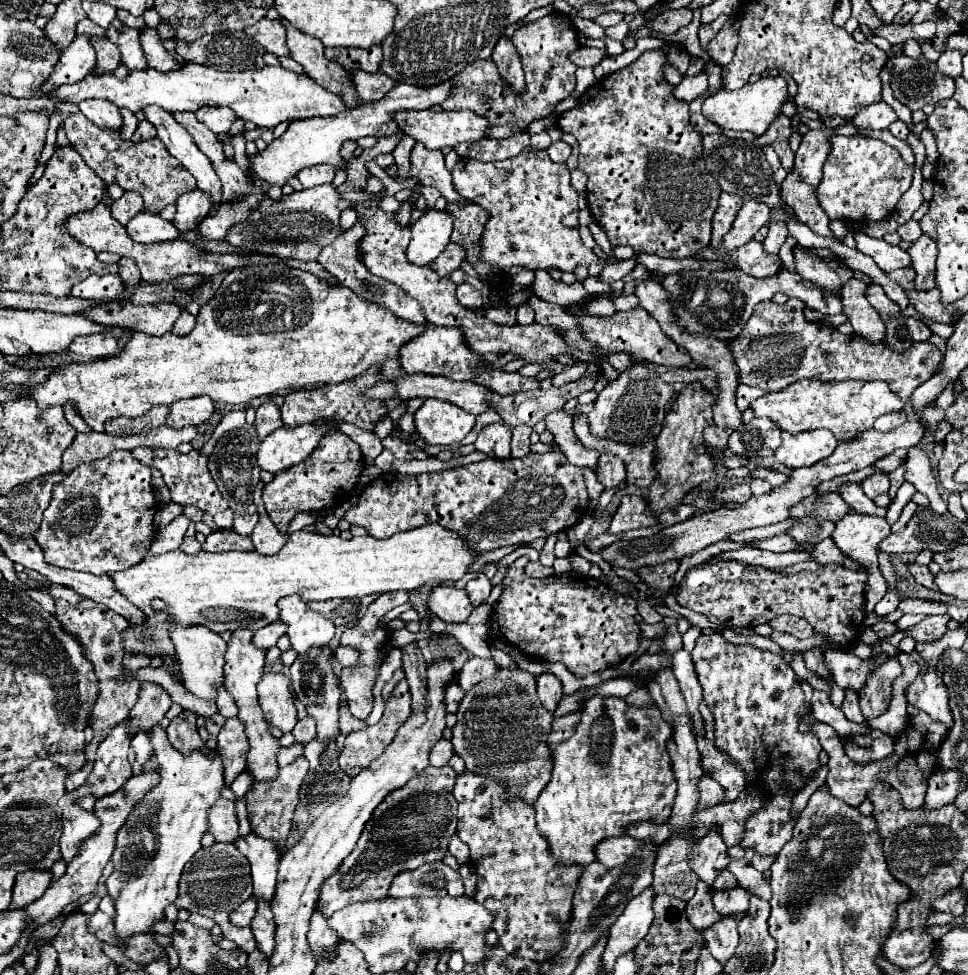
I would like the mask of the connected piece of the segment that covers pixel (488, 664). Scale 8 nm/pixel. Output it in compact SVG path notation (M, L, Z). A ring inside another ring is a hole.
M473 656L473 658L469 658L469 660L463 664L463 668L457 672L457 684L461 686L461 690L467 692L467 690L473 688L477 682L495 676L495 672L497 672L497 666L495 666L493 660L485 660L485 658Z

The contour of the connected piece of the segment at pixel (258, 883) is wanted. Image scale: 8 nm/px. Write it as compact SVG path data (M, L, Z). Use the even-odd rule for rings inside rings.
M255 834L245 838L237 838L235 846L243 852L251 866L253 878L253 894L265 902L271 902L275 896L275 882L277 882L277 866L281 858L281 850L275 846L273 840L263 840Z

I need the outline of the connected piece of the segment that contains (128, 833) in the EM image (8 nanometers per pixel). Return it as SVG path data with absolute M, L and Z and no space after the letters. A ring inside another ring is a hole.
M161 726L151 728L151 746L155 750L155 758L159 764L159 776L161 782L155 790L147 792L145 798L135 806L129 820L117 834L117 846L113 852L113 874L107 878L109 896L115 900L117 916L115 916L115 930L119 940L123 942L129 934L149 932L153 922L163 918L163 910L167 904L171 904L177 898L177 882L181 878L183 866L191 860L191 856L201 848L201 836L207 832L207 814L213 802L219 798L219 790L225 788L223 782L223 764L219 754L205 756L201 752L193 752L189 756L177 752Z

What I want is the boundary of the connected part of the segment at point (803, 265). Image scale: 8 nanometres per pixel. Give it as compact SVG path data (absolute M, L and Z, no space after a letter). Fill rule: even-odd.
M799 244L793 246L793 256L795 270L823 290L835 292L853 276L847 266L839 266L839 262L827 262L827 258L815 258L815 254L811 254L807 248L801 248Z

